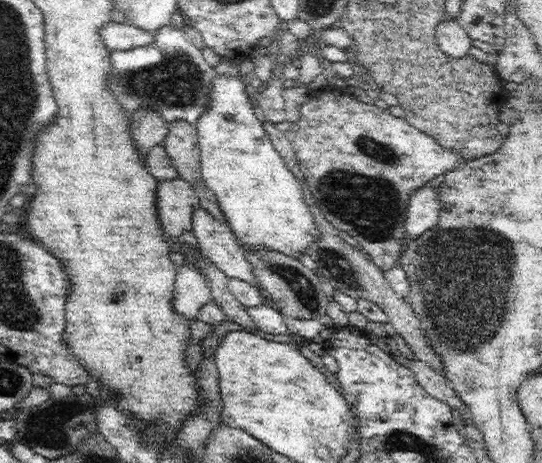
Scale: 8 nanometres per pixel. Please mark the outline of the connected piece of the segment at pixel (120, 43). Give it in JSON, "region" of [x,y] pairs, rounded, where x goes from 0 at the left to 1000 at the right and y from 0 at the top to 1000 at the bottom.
{"region":[[[231,45],[207,50],[188,67],[188,82],[207,110],[240,110],[255,102],[277,102],[288,84],[286,67],[258,60]]]}

